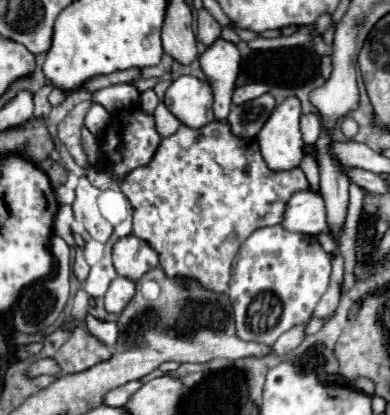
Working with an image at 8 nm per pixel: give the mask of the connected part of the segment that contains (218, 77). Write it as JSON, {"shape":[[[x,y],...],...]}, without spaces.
{"shape":[[[220,38],[206,48],[198,60],[214,94],[214,116],[224,120],[232,108],[232,92],[240,72],[240,52],[232,42]]]}

